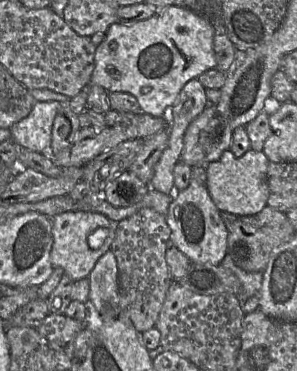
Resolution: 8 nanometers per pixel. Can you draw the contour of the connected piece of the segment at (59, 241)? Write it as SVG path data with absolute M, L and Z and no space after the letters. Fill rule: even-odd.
M67 211L52 219L52 265L60 267L73 281L88 278L96 262L111 249L116 237L116 225L102 213L94 211Z

